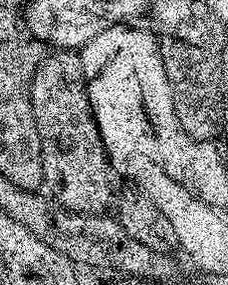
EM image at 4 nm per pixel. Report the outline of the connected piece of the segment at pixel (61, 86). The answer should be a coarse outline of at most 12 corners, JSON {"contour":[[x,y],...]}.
{"contour":[[79,52],[41,56],[28,100],[43,188],[99,214],[110,168]]}

